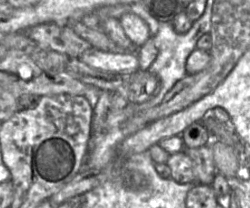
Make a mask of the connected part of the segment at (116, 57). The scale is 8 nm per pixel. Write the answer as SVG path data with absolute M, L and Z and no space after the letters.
M91 48L81 54L78 59L92 68L114 73L133 72L139 69L136 51L103 52Z

